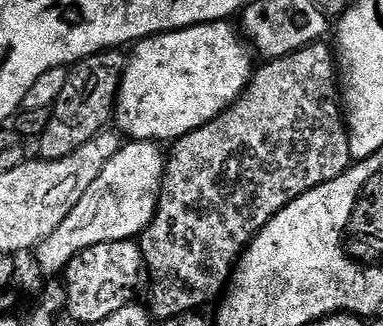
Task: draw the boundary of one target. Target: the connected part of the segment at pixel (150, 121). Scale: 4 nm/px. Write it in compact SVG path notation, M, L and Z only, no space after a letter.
M211 21L209 25L192 25L189 29L175 29L173 33L159 33L152 37L146 37L143 41L137 42L133 46L134 54L129 54L126 62L126 70L122 76L122 82L118 88L118 101L114 105L113 124L116 126L117 132L123 138L130 141L148 141L151 143L173 143L178 138L188 135L192 131L196 131L200 127L204 127L204 123L208 123L212 119L219 117L226 108L234 104L240 94L246 90L246 85L250 82L251 76L256 68L255 62L250 62L252 58L251 50L248 48L247 42L240 36L239 30L230 26L226 21Z

